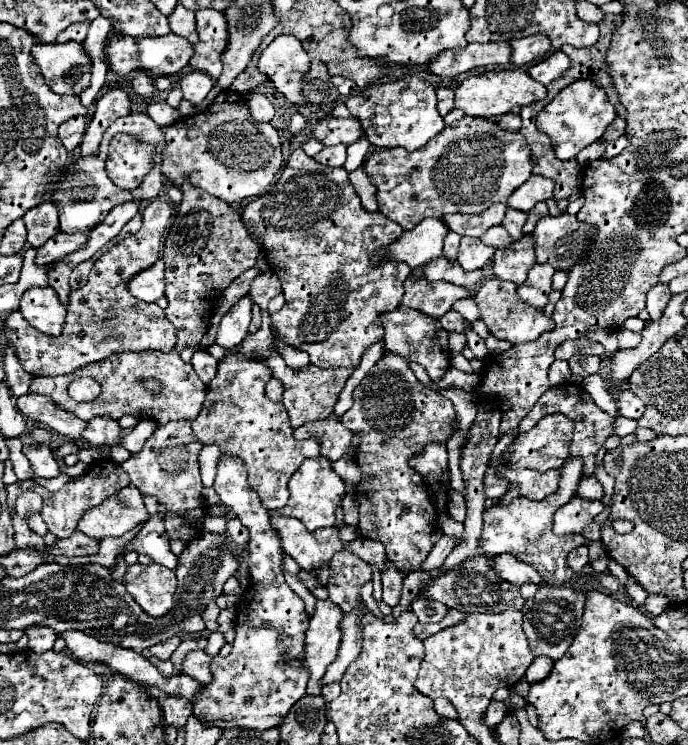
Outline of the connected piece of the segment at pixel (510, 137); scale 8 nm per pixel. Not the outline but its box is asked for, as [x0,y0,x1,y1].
[365,115,531,229]

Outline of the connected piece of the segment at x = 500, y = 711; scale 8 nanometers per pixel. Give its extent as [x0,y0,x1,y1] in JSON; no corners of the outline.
[481,701,505,727]

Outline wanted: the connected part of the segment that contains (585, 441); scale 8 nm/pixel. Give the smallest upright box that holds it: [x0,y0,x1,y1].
[517,383,613,477]

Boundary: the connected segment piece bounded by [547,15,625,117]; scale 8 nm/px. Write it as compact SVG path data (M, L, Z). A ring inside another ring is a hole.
M605 15L605 19L599 23L601 37L593 47L583 47L583 49L575 49L571 45L561 47L561 51L571 59L571 67L567 69L565 75L555 79L555 83L551 83L551 87L547 87L547 99L549 101L563 87L573 83L575 79L587 79L589 77L607 91L607 97L615 105L617 113L621 117L625 117L625 107L619 103L619 95L615 91L613 79L607 73L607 61L605 61L605 55L607 55L607 49L609 49L609 43L611 43L611 35L617 29L617 25L621 25L621 21L623 21L621 15Z

